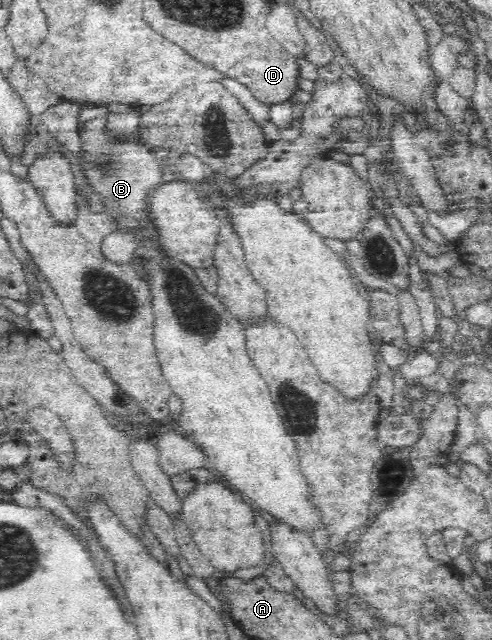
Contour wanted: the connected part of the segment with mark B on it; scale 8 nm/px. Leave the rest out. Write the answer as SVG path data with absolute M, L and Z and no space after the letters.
M106 116L96 117L96 119L90 119L90 121L82 123L79 132L80 155L78 155L80 171L82 171L82 175L84 175L84 183L90 185L90 191L100 199L100 203L102 203L102 207L104 207L102 213L106 213L106 215L112 219L114 229L116 229L116 231L128 231L128 233L131 233L131 235L135 237L138 245L135 247L134 257L136 257L140 263L144 263L144 273L150 273L150 283L148 283L148 287L150 287L150 293L152 293L152 311L154 311L154 347L156 347L158 363L160 363L160 367L162 367L162 375L164 375L166 381L170 383L172 393L178 395L178 397L182 399L180 425L188 431L187 436L189 439L192 439L194 443L204 445L204 447L199 448L204 451L208 461L210 461L211 470L215 473L224 475L226 481L230 481L242 495L254 499L256 505L260 505L262 509L270 511L275 518L278 519L278 517L282 517L282 521L286 521L286 523L289 523L289 525L301 531L312 534L314 530L323 529L319 513L317 513L317 511L316 513L312 513L313 507L309 505L309 502L308 507L306 507L306 481L302 481L302 473L298 473L298 455L294 453L294 441L290 441L290 435L286 433L286 429L284 429L284 425L282 425L282 419L280 419L280 415L278 415L278 411L276 411L276 405L274 405L274 401L272 401L272 397L270 397L268 385L264 383L264 379L262 379L260 373L256 371L256 367L254 367L250 355L246 353L246 330L244 329L243 323L229 312L229 309L216 297L216 294L212 294L210 291L204 289L200 277L194 273L194 268L191 267L191 265L178 260L178 258L174 256L170 256L168 251L160 246L160 232L158 232L158 226L154 224L154 220L152 220L152 216L150 216L150 202L148 202L148 197L150 197L156 189L160 189L165 183L164 170L166 170L168 166L165 163L164 154L158 150L154 150L146 143L136 138L119 138L108 130L108 128L109 122Z

